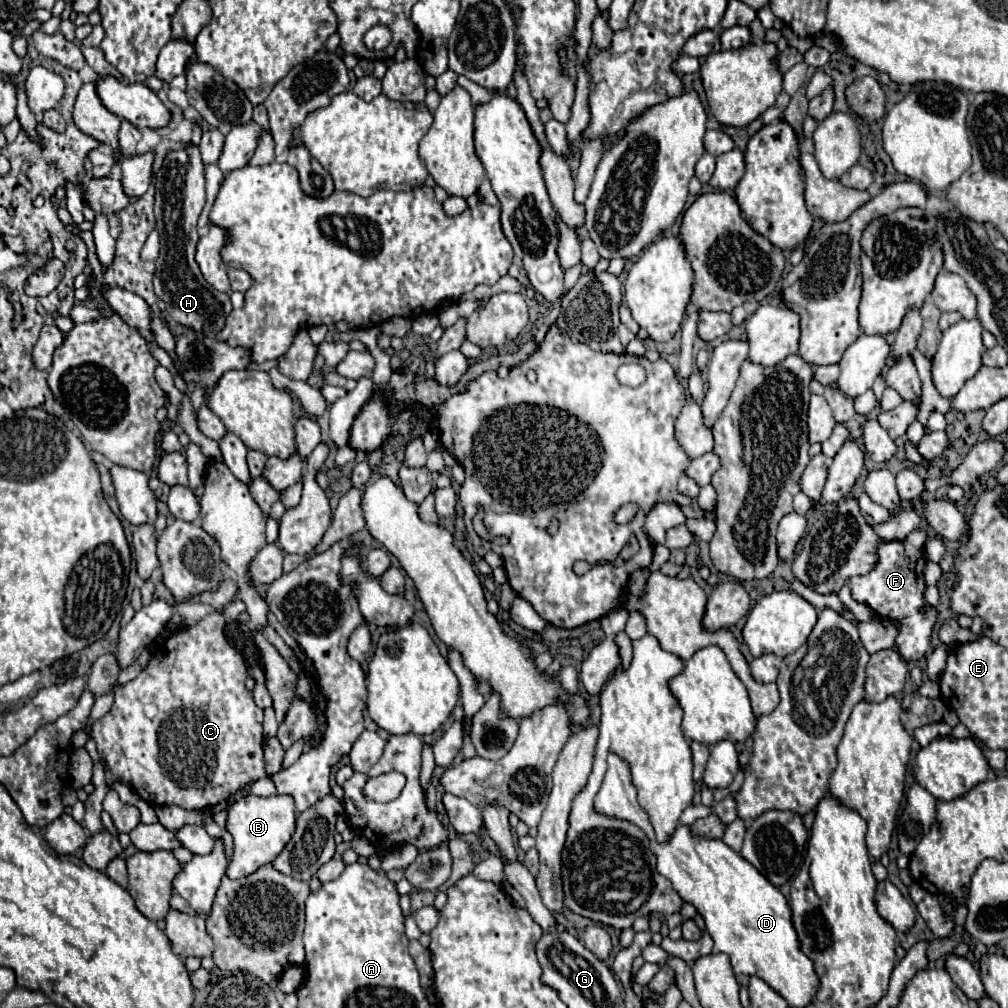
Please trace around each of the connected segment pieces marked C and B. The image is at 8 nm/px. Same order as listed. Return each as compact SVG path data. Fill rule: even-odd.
M212 612L212 614L204 616L202 620L198 620L194 626L176 630L164 642L164 648L154 654L154 658L148 662L148 666L132 682L122 684L122 686L118 686L114 690L114 704L112 704L110 712L92 724L92 738L94 738L96 746L98 746L98 754L110 766L112 776L118 776L124 782L128 782L132 786L132 790L144 802L148 802L154 808L160 808L160 806L180 806L184 810L208 810L208 808L212 808L216 804L220 804L220 802L228 802L230 796L234 796L242 788L248 788L256 780L266 778L264 756L262 756L262 748L264 748L262 710L254 704L252 694L246 688L246 680L248 680L246 664L244 664L242 656L228 644L226 636L224 636L224 626L226 626L226 618L222 614Z
M248 794L232 802L232 806L228 808L226 828L234 838L234 858L228 864L226 874L230 878L250 876L260 866L272 862L294 834L294 824L296 824L296 810L294 810L294 800L290 800L290 796L276 794L276 796L260 798Z

